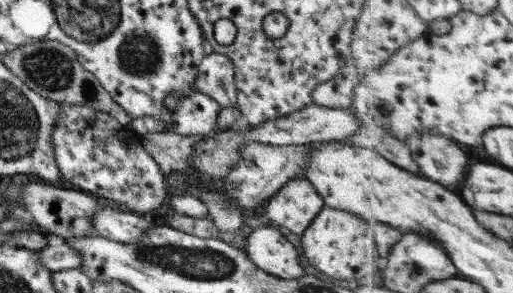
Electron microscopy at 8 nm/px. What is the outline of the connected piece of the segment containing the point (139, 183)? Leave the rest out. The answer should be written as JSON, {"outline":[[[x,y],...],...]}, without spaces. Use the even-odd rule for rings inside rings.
{"outline":[[[56,103],[58,113],[51,131],[53,156],[60,175],[76,189],[120,203],[121,210],[138,213],[156,209],[166,197],[158,164],[143,150],[140,135],[109,113],[88,106]]]}

